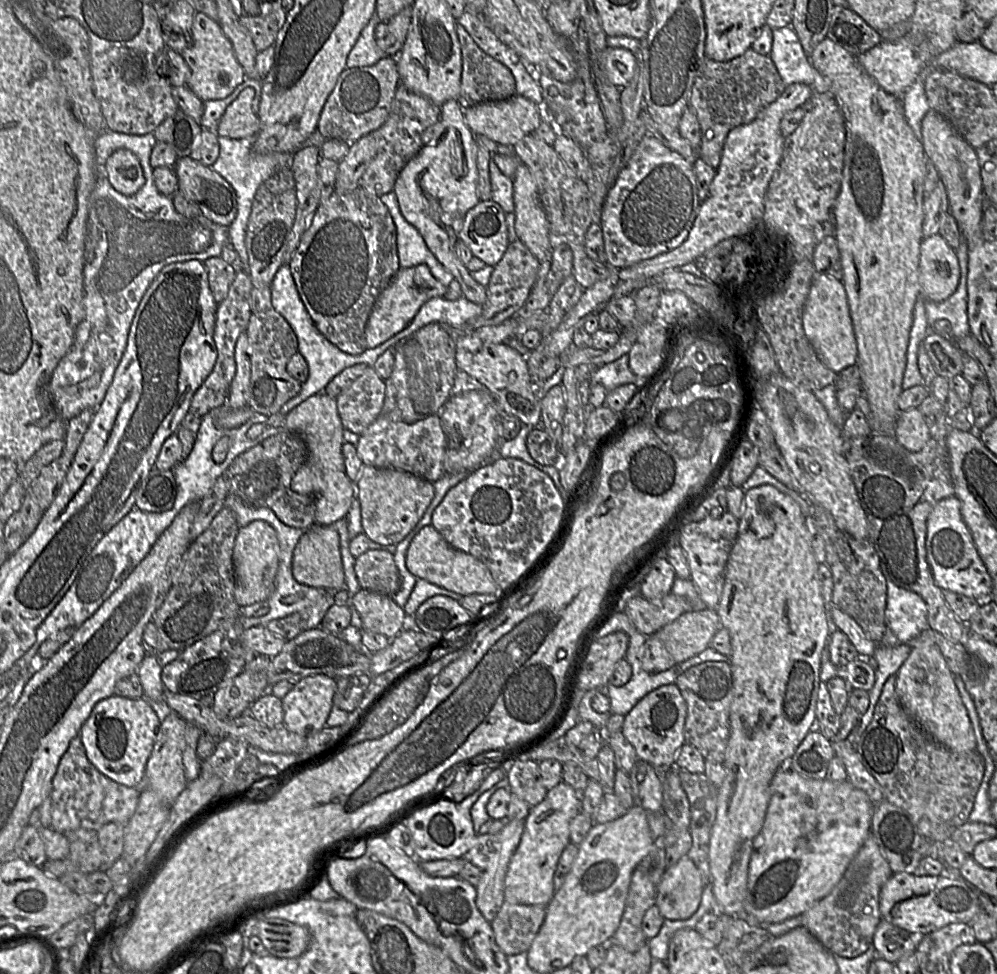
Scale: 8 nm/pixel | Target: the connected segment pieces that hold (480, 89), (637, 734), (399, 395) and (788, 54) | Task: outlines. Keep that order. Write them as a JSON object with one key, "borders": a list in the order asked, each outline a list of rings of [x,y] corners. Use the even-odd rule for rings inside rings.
{"borders":[[[[456,23],[456,34],[461,48],[461,88],[457,102],[462,110],[485,101],[506,100],[515,94],[515,79],[511,71],[495,60],[474,42],[465,28]]],[[[668,684],[646,694],[624,716],[621,733],[634,748],[637,758],[649,763],[658,775],[674,766],[676,755],[685,744],[686,713],[687,706],[680,690],[675,684]]],[[[430,323],[397,342],[393,348],[394,365],[385,381],[386,390],[381,414],[394,421],[413,424],[438,415],[452,395],[456,374],[456,346],[437,323]]],[[[792,26],[774,29],[772,33],[769,57],[785,87],[793,83],[803,83],[811,87],[815,94],[830,93],[830,81],[815,69]]]]}

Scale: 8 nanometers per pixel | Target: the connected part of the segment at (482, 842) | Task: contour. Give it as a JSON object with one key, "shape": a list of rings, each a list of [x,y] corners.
{"shape":[[[512,820],[496,834],[477,834],[473,846],[463,858],[480,870],[480,880],[476,888],[476,906],[489,923],[493,921],[504,902],[504,878],[511,856],[517,848],[525,820]]]}

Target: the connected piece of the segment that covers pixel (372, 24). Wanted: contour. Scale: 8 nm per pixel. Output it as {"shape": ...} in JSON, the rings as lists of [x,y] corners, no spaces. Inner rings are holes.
{"shape":[[[374,13],[348,54],[346,68],[372,66],[386,57],[375,41],[374,32],[379,23],[381,21]]]}

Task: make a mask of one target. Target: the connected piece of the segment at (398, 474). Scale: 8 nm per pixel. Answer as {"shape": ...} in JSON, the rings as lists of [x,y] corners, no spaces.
{"shape":[[[366,465],[360,468],[355,486],[362,533],[383,546],[400,543],[422,518],[434,495],[433,484],[423,478],[401,470]]]}

